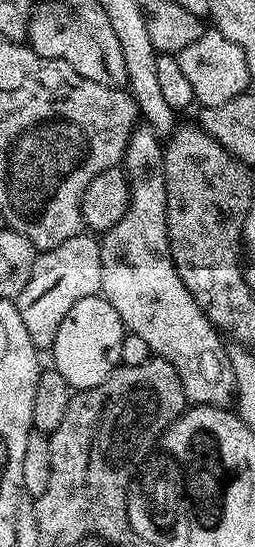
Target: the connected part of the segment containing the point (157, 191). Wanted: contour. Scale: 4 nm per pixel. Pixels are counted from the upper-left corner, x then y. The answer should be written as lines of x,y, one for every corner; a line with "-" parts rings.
148,127
134,128
125,148
123,168
129,179
129,206
127,215
115,223
100,238
101,246
101,291
119,311
128,332
139,335
147,343
150,354
162,357
179,375
183,383
185,400
190,406
210,405
228,409
237,396
235,371
231,367
226,342
221,342
222,334
217,326
209,322
209,315
193,301
191,291
179,279
179,271
171,259
169,232
167,231
167,183
165,182
165,150
156,133

